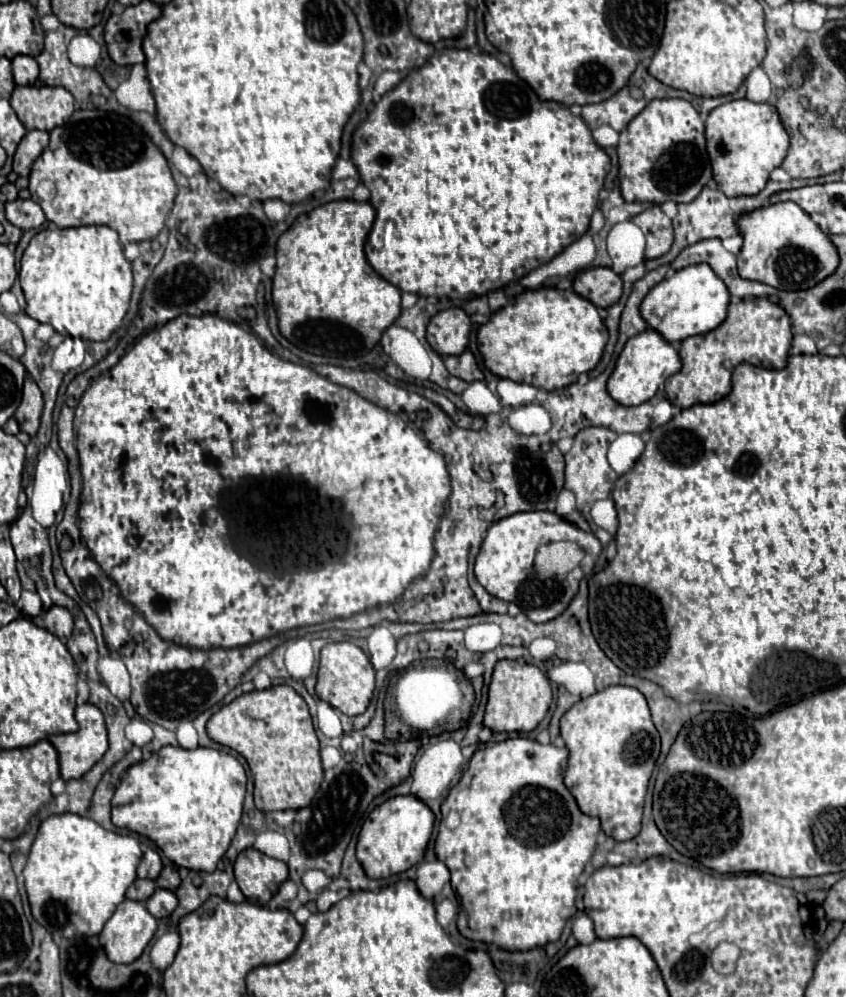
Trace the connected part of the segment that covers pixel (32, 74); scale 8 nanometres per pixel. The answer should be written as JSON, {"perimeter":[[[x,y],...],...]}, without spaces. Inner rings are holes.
{"perimeter":[[[17,55],[11,63],[13,63],[13,77],[17,85],[33,85],[37,81],[39,67],[31,55]]]}

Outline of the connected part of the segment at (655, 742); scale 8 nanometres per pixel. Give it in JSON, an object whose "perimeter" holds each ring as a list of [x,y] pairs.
{"perimeter":[[[611,685],[575,703],[561,721],[561,737],[569,749],[569,765],[565,771],[565,785],[577,799],[585,815],[599,817],[601,829],[615,841],[629,841],[641,829],[641,815],[649,779],[659,757],[659,733],[651,721],[651,713],[643,693],[633,687]]]}

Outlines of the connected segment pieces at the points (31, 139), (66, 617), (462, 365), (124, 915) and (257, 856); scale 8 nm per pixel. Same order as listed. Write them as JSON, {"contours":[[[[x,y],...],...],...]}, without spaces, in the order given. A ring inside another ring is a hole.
{"contours":[[[[33,129],[29,131],[17,151],[15,151],[15,157],[13,157],[13,171],[17,175],[23,175],[27,177],[29,171],[31,171],[31,165],[35,163],[35,159],[41,155],[41,151],[49,145],[49,133],[47,131],[39,131],[39,129]]],[[[51,607],[41,619],[41,627],[59,639],[67,639],[73,631],[73,617],[65,607]]],[[[463,351],[461,355],[453,355],[453,357],[443,357],[443,363],[445,363],[447,371],[453,377],[459,377],[463,381],[479,381],[479,379],[483,379],[483,373],[477,367],[475,357],[469,351]]],[[[125,899],[103,927],[99,941],[115,963],[131,963],[141,957],[143,949],[157,931],[157,919],[143,903]]],[[[249,847],[237,855],[235,881],[247,899],[267,903],[287,879],[289,869],[283,861],[267,857]]]]}

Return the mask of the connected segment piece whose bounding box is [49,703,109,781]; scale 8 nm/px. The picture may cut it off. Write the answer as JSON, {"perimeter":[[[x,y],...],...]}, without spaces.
{"perimeter":[[[89,703],[79,705],[75,709],[75,719],[79,723],[79,731],[65,733],[65,735],[51,735],[49,737],[49,743],[55,745],[55,749],[59,753],[59,769],[61,769],[61,779],[63,781],[71,781],[71,779],[83,777],[103,757],[103,753],[109,749],[103,713],[95,705],[89,705]]]}

